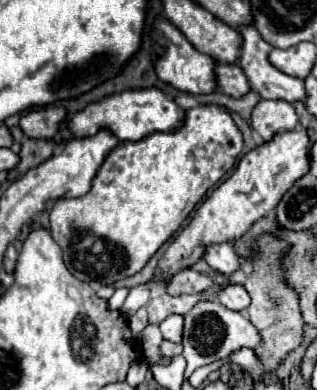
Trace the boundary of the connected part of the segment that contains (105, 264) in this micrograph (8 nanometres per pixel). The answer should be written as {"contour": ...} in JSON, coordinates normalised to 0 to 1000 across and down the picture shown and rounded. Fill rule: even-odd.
{"contour":[[[685,269],[596,279],[577,326],[552,341],[476,341],[438,362],[388,362],[344,392],[274,500],[243,510],[180,510],[155,546],[155,587],[199,644],[211,690],[268,726],[306,721],[325,731],[350,731],[438,700],[495,638],[558,597],[647,495],[748,418],[760,387],[760,336],[735,315],[729,295]]]}

